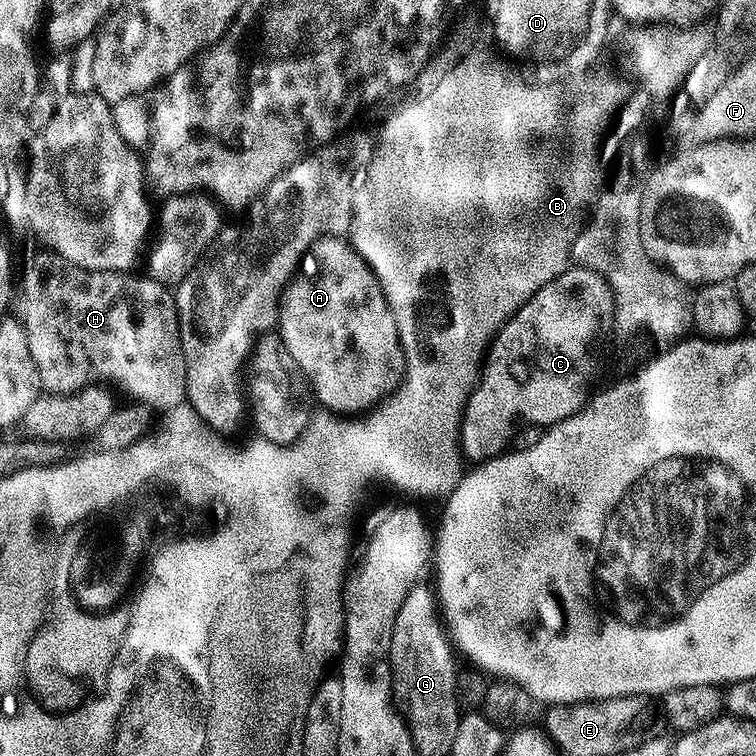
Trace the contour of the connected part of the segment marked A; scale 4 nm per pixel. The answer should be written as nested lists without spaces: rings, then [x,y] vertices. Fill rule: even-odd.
[[[326,236],[323,240],[315,240],[308,251],[301,257],[299,265],[284,289],[280,303],[278,305],[278,340],[286,353],[287,359],[296,363],[296,368],[302,375],[308,376],[312,383],[312,392],[325,404],[327,411],[332,414],[360,414],[365,410],[381,403],[382,397],[389,391],[392,380],[392,355],[398,352],[398,322],[388,313],[389,301],[384,299],[384,292],[380,288],[380,283],[376,281],[376,276],[369,271],[367,264],[357,255],[355,248],[347,239],[335,236]]]

